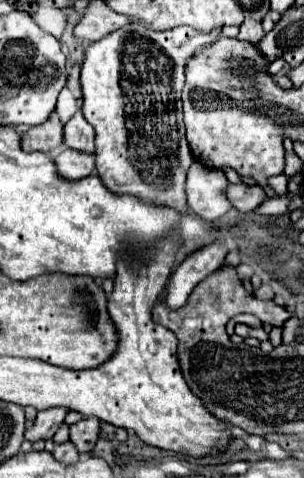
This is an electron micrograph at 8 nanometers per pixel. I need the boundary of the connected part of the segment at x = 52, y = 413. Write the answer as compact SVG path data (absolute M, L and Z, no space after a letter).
M51 407L47 411L39 411L37 419L35 419L35 425L25 431L25 439L37 441L37 439L53 437L57 427L63 423L65 415L67 415L65 407Z

